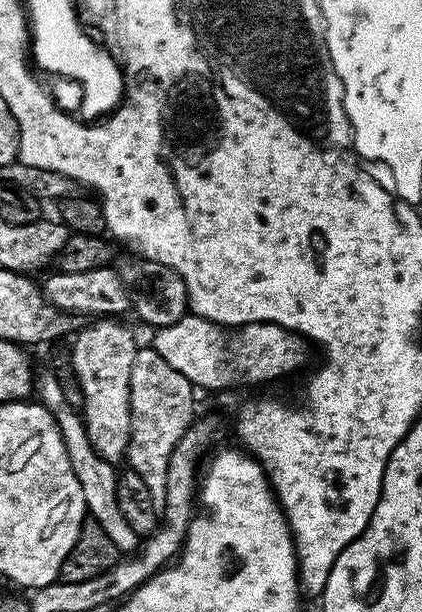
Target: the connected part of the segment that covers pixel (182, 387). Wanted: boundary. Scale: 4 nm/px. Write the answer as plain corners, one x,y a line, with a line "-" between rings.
139,348
136,352
136,360
132,360
132,376
130,377
130,443
126,445
125,461
129,469
144,480
144,485
148,488
152,496
152,504
162,507
166,502
166,485
168,484
168,464
172,460
172,452
176,444
184,436
184,432
189,428
191,422
195,421
194,414
194,394
195,387
172,364
167,364
164,359
152,348

